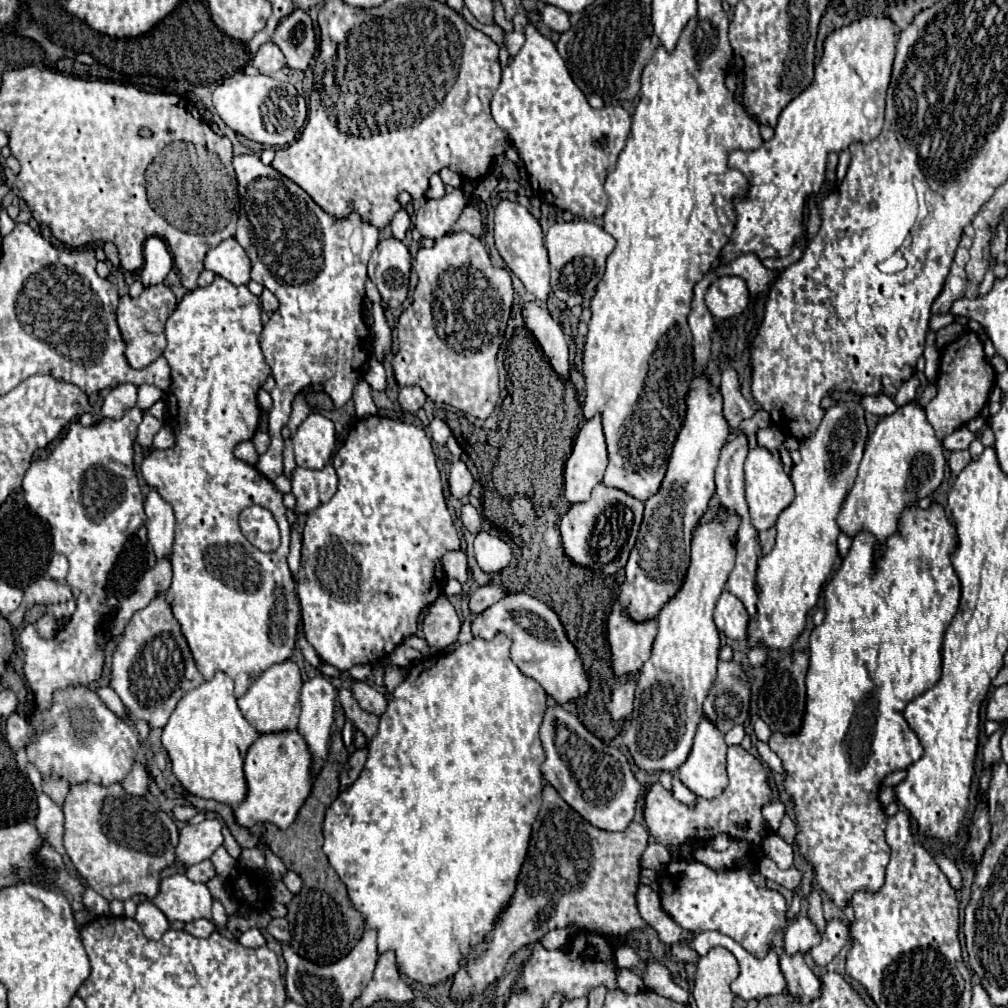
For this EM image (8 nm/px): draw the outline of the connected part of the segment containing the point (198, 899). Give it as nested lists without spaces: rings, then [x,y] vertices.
[[[184,874],[164,878],[158,896],[150,902],[156,904],[168,920],[212,920],[212,894],[208,892],[208,886],[190,882]]]

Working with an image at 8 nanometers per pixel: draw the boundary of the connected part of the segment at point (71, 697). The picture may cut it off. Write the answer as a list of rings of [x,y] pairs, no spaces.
[[[68,688],[58,692],[54,698],[54,706],[46,712],[46,732],[38,734],[34,744],[26,746],[28,760],[36,764],[42,776],[50,772],[66,778],[70,784],[94,782],[100,786],[108,786],[114,782],[122,782],[130,772],[130,766],[136,758],[136,750],[140,746],[134,730],[120,720],[114,712],[110,712],[100,696],[90,688]]]

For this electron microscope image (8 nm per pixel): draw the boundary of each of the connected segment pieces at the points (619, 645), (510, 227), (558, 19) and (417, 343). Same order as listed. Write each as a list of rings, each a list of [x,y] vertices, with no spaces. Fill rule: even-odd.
[[[624,608],[612,610],[608,618],[608,642],[612,648],[612,668],[616,676],[638,672],[650,658],[658,618],[636,622]]]
[[[502,200],[494,210],[494,242],[496,250],[508,264],[508,268],[522,280],[524,288],[532,292],[538,300],[548,300],[550,292],[550,266],[548,266],[548,254],[544,246],[544,234],[538,224],[538,220],[518,202]]]
[[[546,6],[544,12],[542,12],[542,20],[544,20],[546,26],[550,26],[556,32],[566,32],[568,24],[570,24],[568,14],[564,10],[556,8],[556,6]]]
[[[468,232],[438,238],[434,248],[420,248],[416,256],[418,286],[414,288],[412,302],[398,318],[398,350],[392,358],[394,378],[400,388],[420,386],[424,394],[436,404],[450,404],[474,418],[486,420],[498,404],[498,366],[496,354],[502,344],[506,322],[510,316],[514,288],[510,274],[490,264],[484,244]]]

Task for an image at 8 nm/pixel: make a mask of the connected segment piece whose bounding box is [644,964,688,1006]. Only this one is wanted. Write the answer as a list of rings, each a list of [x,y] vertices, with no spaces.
[[[648,964],[644,970],[644,984],[648,990],[688,1006],[688,992],[672,982],[670,972],[662,964]]]

